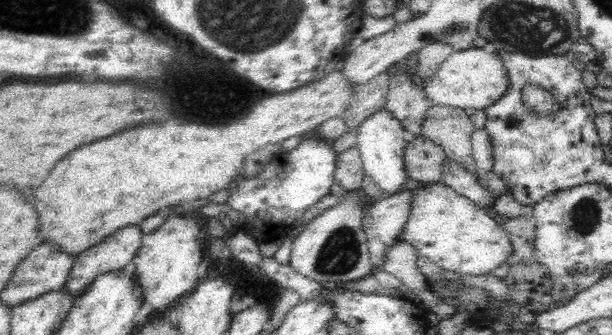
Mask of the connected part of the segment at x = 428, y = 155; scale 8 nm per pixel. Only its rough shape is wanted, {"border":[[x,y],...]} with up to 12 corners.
{"border":[[422,135],[404,148],[408,178],[441,182],[446,151]]}

